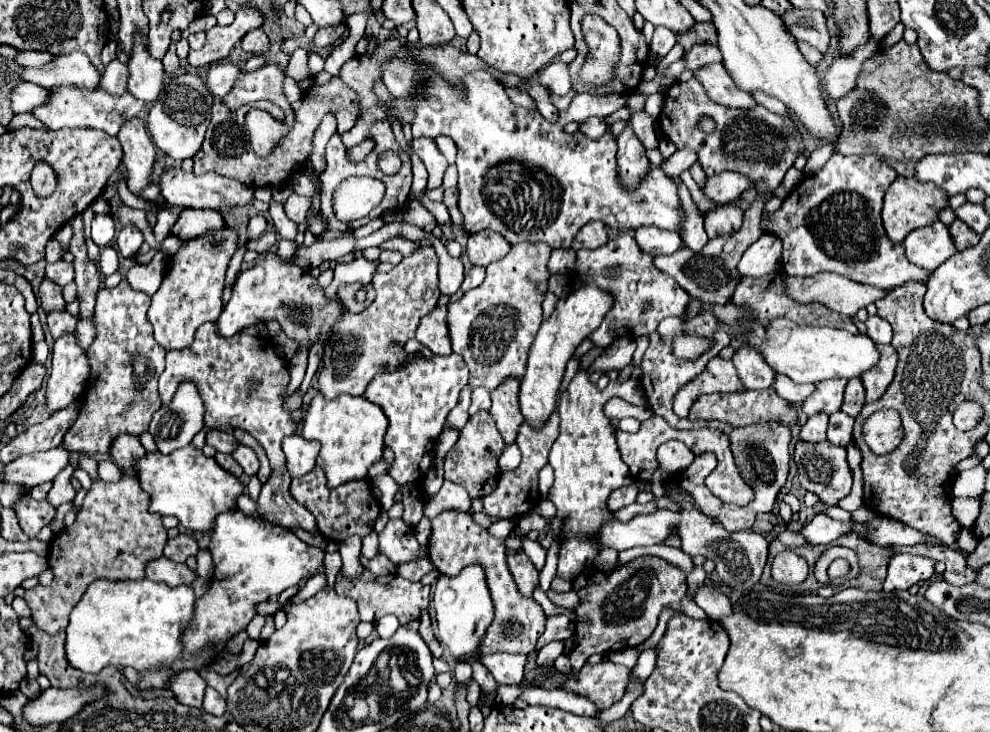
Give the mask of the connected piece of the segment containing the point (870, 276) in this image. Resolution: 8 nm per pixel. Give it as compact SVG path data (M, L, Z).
M833 152L817 174L807 176L791 190L777 212L763 214L763 232L783 240L785 272L789 276L835 272L883 290L891 290L909 280L921 280L925 284L931 272L923 272L923 268L911 264L903 254L903 246L893 246L881 224L883 196L895 178L895 170L877 156L843 156Z

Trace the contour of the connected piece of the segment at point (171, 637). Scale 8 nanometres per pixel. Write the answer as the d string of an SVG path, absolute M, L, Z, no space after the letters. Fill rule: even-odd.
M147 578L121 580L121 582L95 580L83 594L81 602L71 612L67 626L67 642L65 642L67 660L73 668L89 674L99 674L105 666L115 666L115 668L131 666L137 672L171 668L171 664L175 664L175 660L181 660L183 656L181 636L183 630L191 626L193 614L195 614L195 594L191 586L171 588L163 582L153 582Z

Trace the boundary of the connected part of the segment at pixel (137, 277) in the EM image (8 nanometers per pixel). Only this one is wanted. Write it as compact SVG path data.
M159 252L153 256L153 260L149 264L135 264L131 266L131 270L127 272L127 280L131 284L131 288L135 290L143 290L147 294L157 292L163 276L165 276L165 254Z

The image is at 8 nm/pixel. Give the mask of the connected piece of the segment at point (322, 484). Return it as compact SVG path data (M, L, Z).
M315 466L309 474L295 478L291 482L291 494L315 514L319 532L327 540L333 540L337 544L341 544L349 536L365 538L367 534L371 534L375 530L375 520L381 512L379 500L371 494L371 488L365 480L353 480L353 482L347 482L347 484L331 490L331 488L327 488L325 472L319 466Z

